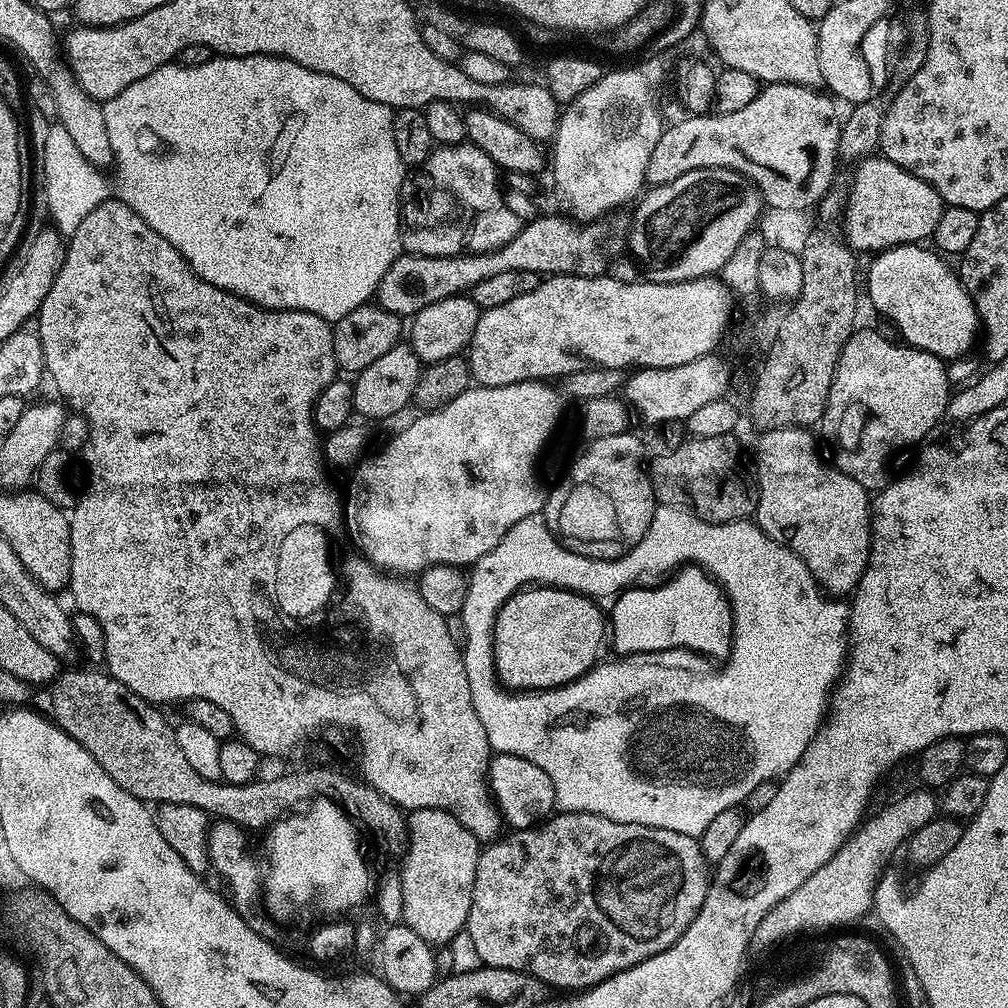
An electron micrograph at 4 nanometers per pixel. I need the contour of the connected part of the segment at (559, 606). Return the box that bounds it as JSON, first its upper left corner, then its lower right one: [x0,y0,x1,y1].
[493,586,606,692]

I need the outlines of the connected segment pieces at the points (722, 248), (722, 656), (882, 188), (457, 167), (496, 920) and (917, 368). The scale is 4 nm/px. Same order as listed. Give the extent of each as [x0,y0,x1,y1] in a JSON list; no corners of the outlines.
[[628,168,762,284],[610,565,733,660],[842,154,946,254],[400,142,522,256],[466,811,710,992],[818,331,950,490]]

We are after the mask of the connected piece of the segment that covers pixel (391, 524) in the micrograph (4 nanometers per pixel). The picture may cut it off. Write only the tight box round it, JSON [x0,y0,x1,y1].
[352,380,565,574]

